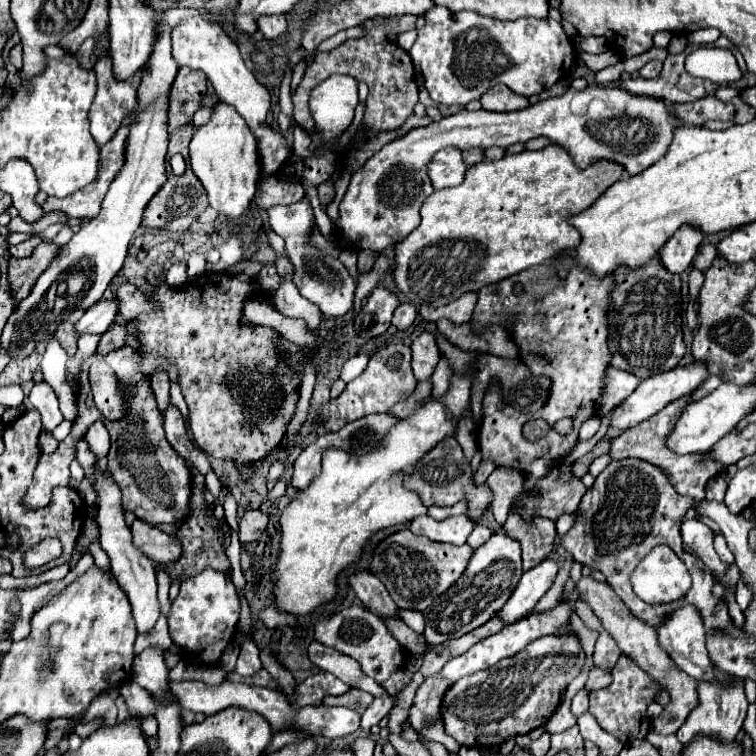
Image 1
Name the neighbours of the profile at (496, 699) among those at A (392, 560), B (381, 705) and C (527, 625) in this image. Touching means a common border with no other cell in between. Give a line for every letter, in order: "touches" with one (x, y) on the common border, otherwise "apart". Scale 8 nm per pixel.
A: apart
B: apart
C: touches (504, 658)

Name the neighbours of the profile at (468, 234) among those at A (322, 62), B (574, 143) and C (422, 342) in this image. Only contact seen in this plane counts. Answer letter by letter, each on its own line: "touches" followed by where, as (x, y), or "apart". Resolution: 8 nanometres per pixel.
A: apart
B: touches (589, 163)
C: apart

